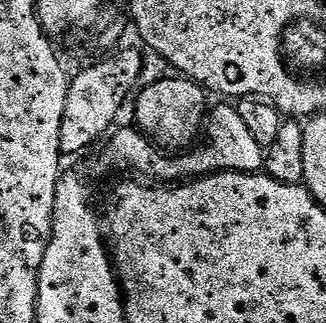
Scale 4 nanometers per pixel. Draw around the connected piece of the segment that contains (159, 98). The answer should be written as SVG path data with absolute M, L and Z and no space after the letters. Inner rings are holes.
M168 78L161 82L155 82L153 86L143 88L133 100L136 120L134 123L137 125L138 131L142 132L144 137L151 139L152 136L161 147L168 148L171 151L168 153L171 154L190 149L200 139L209 115L207 89L196 80L175 79L179 80Z

